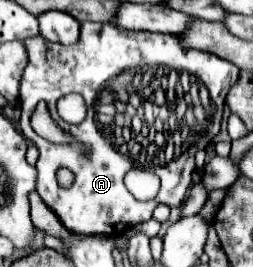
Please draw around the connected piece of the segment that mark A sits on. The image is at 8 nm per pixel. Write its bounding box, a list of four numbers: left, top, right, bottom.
[19,22,233,236]

